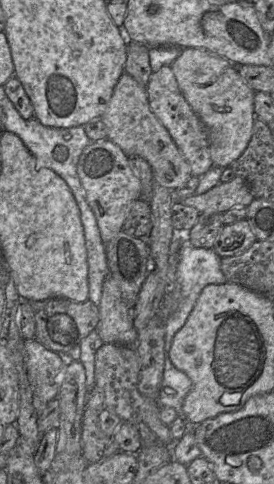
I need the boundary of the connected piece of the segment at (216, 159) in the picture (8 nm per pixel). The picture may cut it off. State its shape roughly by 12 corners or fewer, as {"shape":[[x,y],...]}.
{"shape":[[185,48],[171,65],[213,165],[246,149],[254,94],[227,59]]}

